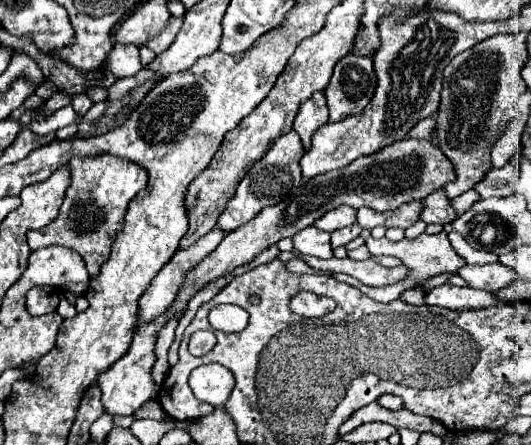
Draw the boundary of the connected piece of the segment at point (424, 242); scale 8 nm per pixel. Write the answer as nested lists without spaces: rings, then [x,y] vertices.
[[[444,231],[438,233],[438,235],[426,235],[426,233],[422,233],[420,237],[416,237],[416,239],[412,239],[412,241],[410,241],[410,239],[402,239],[402,241],[398,241],[398,243],[388,241],[386,237],[382,237],[382,239],[368,237],[368,239],[366,239],[366,247],[370,249],[372,255],[394,255],[394,257],[400,257],[400,259],[404,261],[404,265],[410,269],[408,279],[402,281],[402,283],[396,283],[396,285],[388,285],[388,287],[374,289],[374,287],[364,285],[356,278],[344,273],[332,273],[332,277],[340,282],[355,286],[360,289],[362,293],[366,293],[368,297],[372,297],[374,301],[380,301],[380,303],[390,303],[390,301],[398,299],[406,289],[414,287],[416,283],[426,281],[428,277],[438,275],[438,273],[456,273],[456,271],[464,265],[464,259],[452,249],[452,245],[450,245],[450,241],[448,241],[448,235],[446,235]]]

